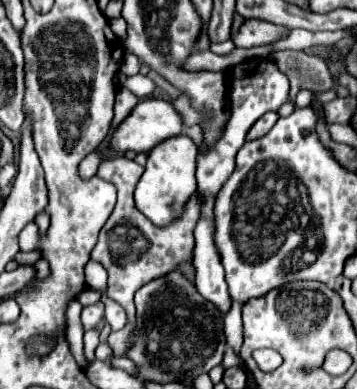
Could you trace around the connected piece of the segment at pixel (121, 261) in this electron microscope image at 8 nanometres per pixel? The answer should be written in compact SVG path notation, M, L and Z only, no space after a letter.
M126 155L108 157L100 163L100 169L98 169L98 177L114 183L118 189L118 203L116 203L112 215L108 217L108 221L104 223L104 227L100 229L98 243L92 251L92 259L102 263L104 269L108 271L108 297L114 299L116 303L120 303L128 315L128 325L120 333L114 333L108 337L108 345L112 347L112 351L116 355L124 355L126 337L128 337L130 327L134 325L134 305L132 305L134 293L144 283L148 283L156 277L162 277L176 267L180 267L184 273L188 273L190 279L194 275L194 267L190 265L192 251L194 251L192 231L194 231L194 225L200 215L200 201L196 201L196 195L192 195L192 199L188 201L186 211L178 219L178 223L172 223L168 227L156 227L156 225L152 225L150 219L146 219L136 209L134 199L132 199L134 187L138 183L138 179L142 177L142 173L144 173L144 167Z

